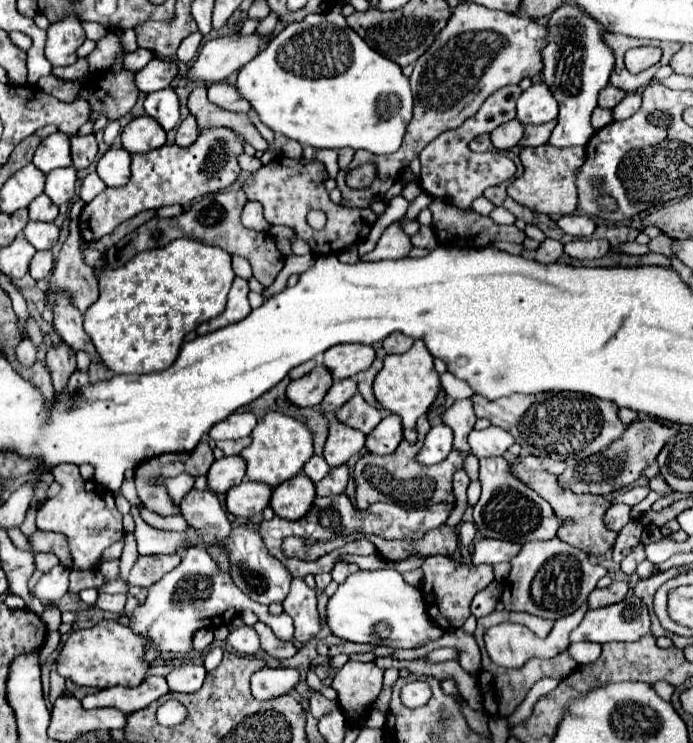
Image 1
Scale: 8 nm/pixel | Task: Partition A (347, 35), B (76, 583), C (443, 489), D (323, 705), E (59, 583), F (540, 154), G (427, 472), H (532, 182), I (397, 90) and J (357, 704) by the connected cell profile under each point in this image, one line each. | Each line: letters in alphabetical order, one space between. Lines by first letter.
A I
B
C G
D
E
F H
J

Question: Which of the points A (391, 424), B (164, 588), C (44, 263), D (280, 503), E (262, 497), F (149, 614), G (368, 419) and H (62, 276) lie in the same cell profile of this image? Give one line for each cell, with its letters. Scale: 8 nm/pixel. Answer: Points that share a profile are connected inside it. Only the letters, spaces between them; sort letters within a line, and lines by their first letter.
A
B F
C
D
E
G
H

